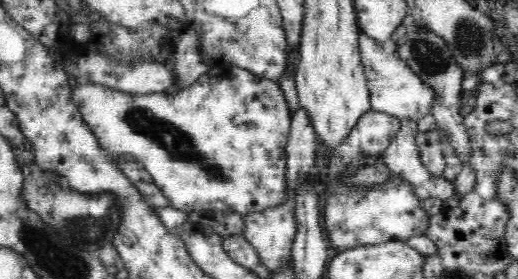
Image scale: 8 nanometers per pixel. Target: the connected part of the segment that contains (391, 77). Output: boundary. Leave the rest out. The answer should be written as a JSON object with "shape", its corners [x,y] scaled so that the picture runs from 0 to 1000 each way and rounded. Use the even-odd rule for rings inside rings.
{"shape":[[[697,118],[691,133],[691,158],[720,394],[764,423],[790,419],[797,430],[813,427],[820,409],[832,405],[836,323],[828,319],[828,308],[819,301],[782,222],[770,215],[757,143],[745,147],[745,158],[736,172],[732,158],[724,154],[724,143]]]}

